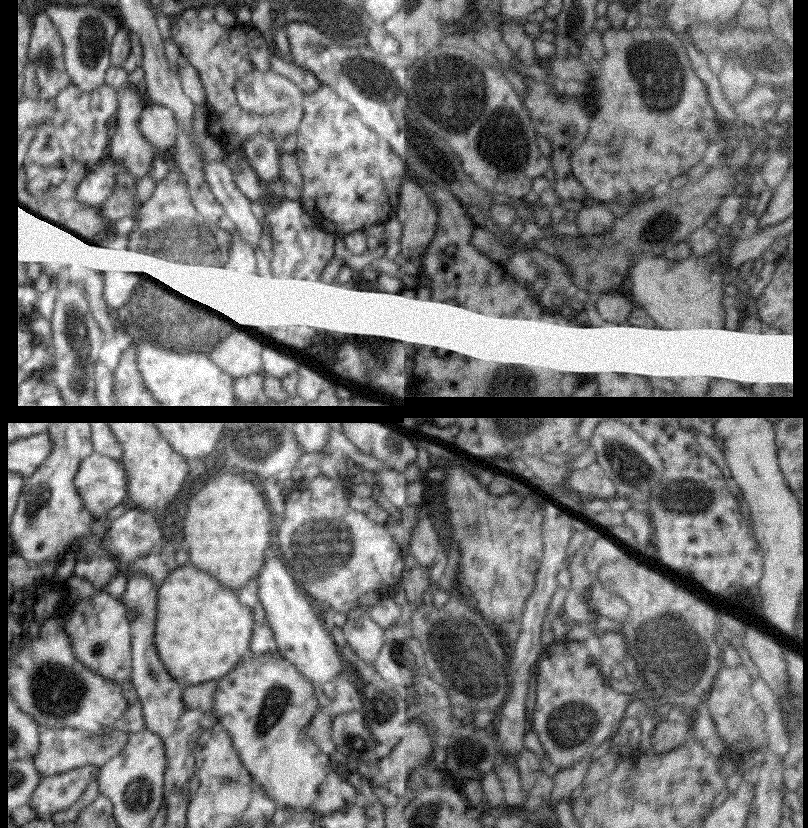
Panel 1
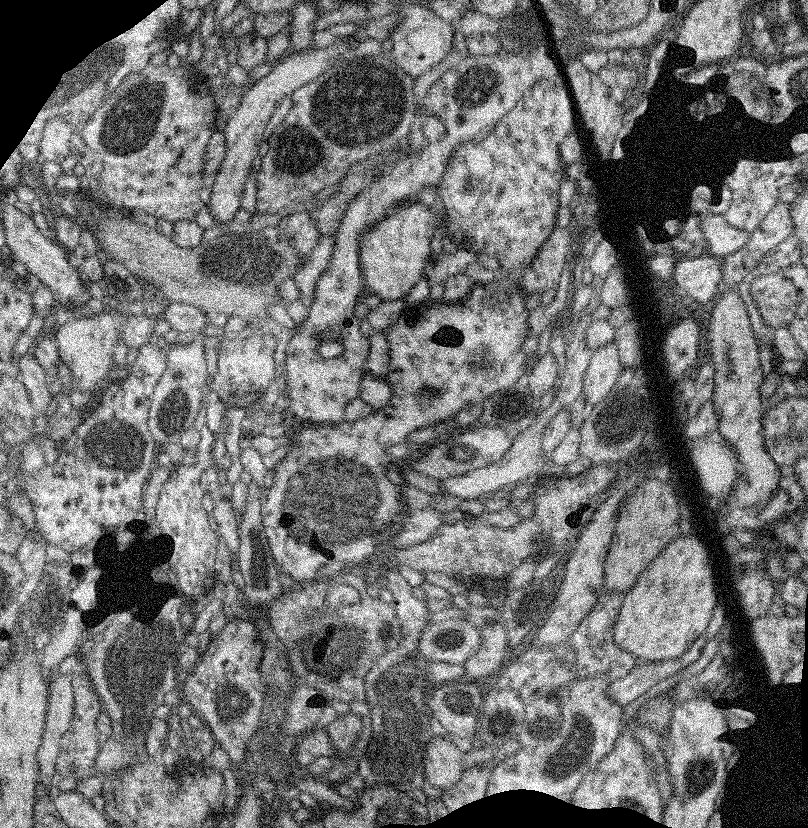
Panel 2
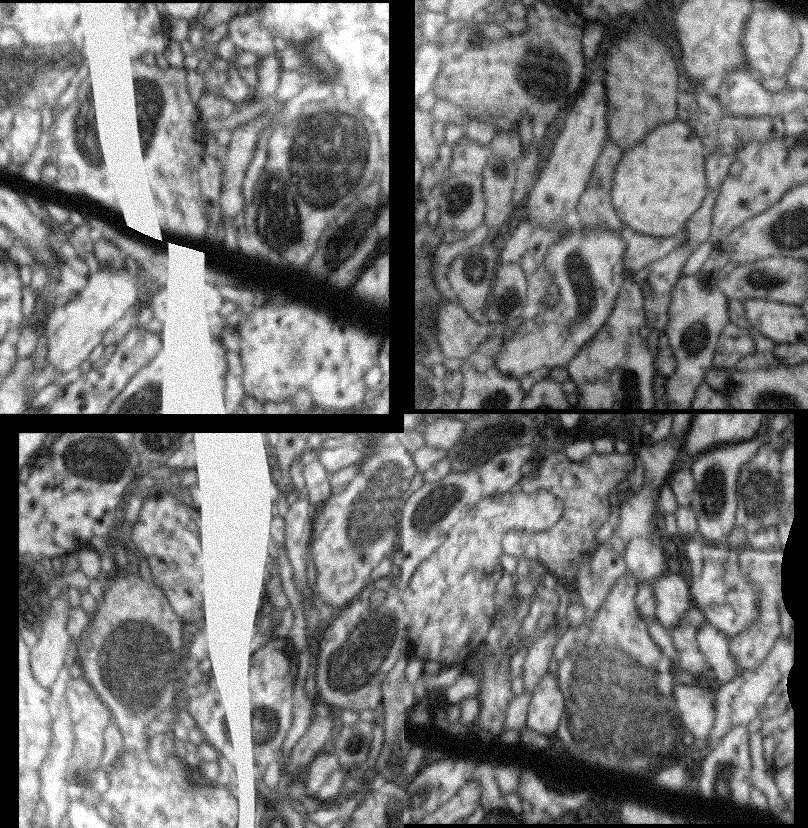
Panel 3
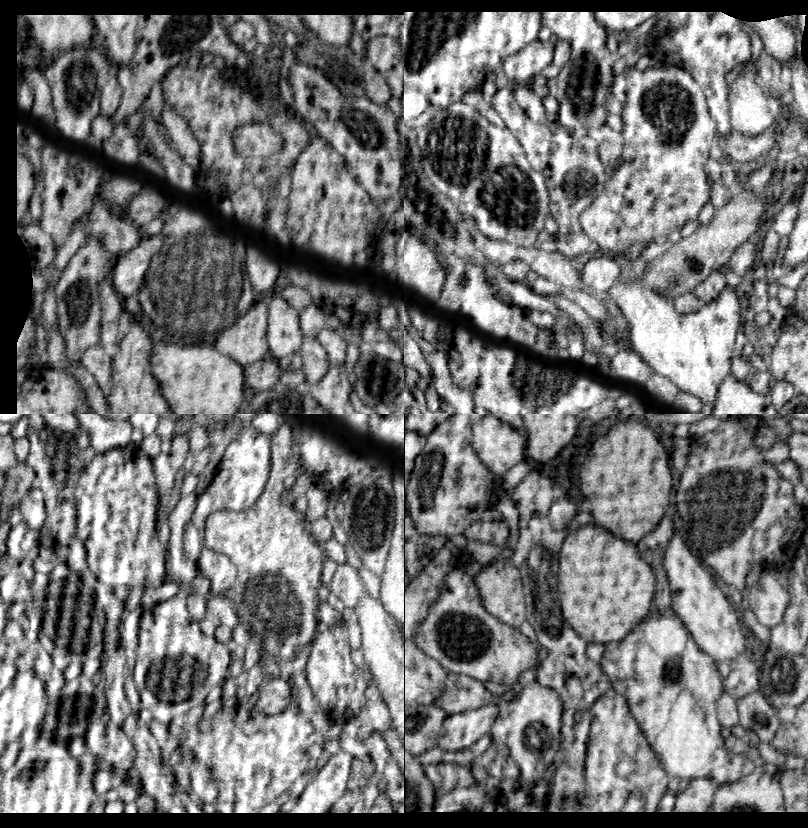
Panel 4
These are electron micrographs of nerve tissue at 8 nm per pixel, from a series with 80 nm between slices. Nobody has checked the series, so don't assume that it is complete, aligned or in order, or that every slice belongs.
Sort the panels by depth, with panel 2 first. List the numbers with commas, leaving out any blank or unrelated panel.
2, 3, 1, 4

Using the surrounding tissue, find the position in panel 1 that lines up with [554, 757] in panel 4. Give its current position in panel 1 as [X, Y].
[154, 805]

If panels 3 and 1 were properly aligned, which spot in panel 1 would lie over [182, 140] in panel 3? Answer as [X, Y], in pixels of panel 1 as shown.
[604, 98]

